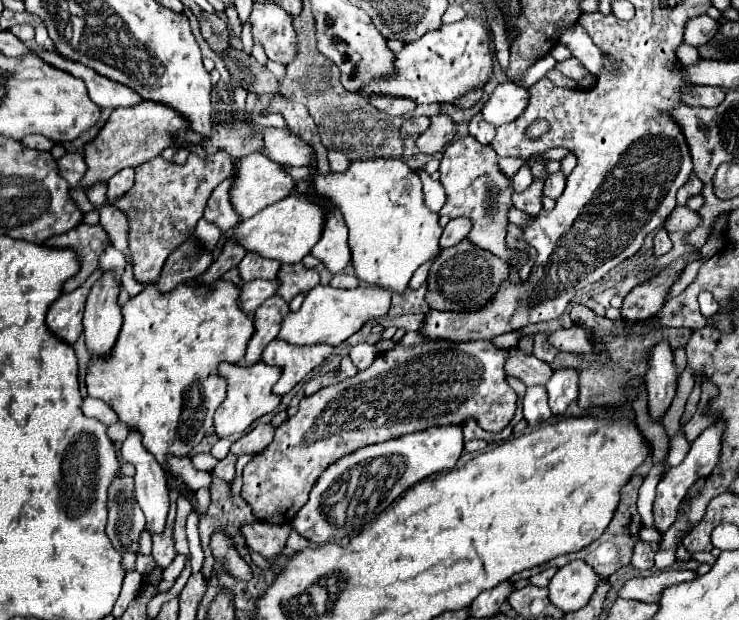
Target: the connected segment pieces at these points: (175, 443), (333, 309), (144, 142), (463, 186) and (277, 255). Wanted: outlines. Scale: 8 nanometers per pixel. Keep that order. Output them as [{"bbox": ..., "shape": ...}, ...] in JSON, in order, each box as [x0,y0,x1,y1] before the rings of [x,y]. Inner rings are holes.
[{"bbox":[86,279,254,511],"shape":[[[224,279],[216,285],[178,285],[170,293],[160,293],[156,287],[146,285],[142,293],[130,297],[122,307],[124,325],[108,357],[92,357],[86,369],[86,389],[90,397],[106,401],[118,419],[128,425],[130,431],[142,435],[142,445],[150,451],[168,475],[168,489],[176,489],[180,495],[190,495],[192,511],[198,509],[194,491],[168,469],[168,457],[186,457],[204,439],[206,429],[212,427],[212,415],[226,397],[226,381],[218,377],[218,365],[222,361],[242,363],[246,343],[254,333],[254,321],[238,309],[240,289]]]},{"bbox":[276,285,390,345],"shape":[[[316,285],[306,293],[306,299],[298,311],[290,311],[276,335],[276,339],[288,341],[290,345],[340,345],[352,333],[356,333],[368,319],[384,317],[390,309],[390,291],[382,287],[356,287],[356,289],[334,289],[330,285]]]},{"bbox":[80,101,190,189],"shape":[[[142,101],[142,105],[114,109],[106,125],[96,135],[96,139],[84,145],[84,161],[88,165],[88,173],[84,175],[84,181],[80,185],[88,189],[88,187],[94,187],[96,183],[106,183],[120,169],[138,167],[140,163],[158,157],[162,149],[174,143],[172,133],[182,129],[190,129],[186,119],[182,119],[170,107],[154,103],[154,101]]]},{"bbox":[440,137,526,261],"shape":[[[464,137],[458,141],[452,141],[440,161],[440,183],[446,189],[446,205],[440,209],[440,215],[450,217],[468,217],[474,227],[470,231],[470,241],[500,259],[508,261],[512,257],[524,261],[526,255],[520,255],[518,251],[510,251],[506,247],[506,225],[508,225],[508,209],[512,207],[512,181],[500,173],[498,169],[498,155],[492,147],[480,145],[474,137]]]},{"bbox":[224,195,324,263],"shape":[[[290,195],[282,201],[276,201],[268,207],[264,207],[260,213],[254,217],[240,221],[232,229],[224,233],[224,239],[232,239],[238,245],[242,245],[246,251],[258,253],[260,257],[276,259],[280,263],[298,263],[302,257],[310,253],[310,249],[316,245],[320,239],[320,231],[324,227],[324,205],[316,203],[314,199],[306,195]]]}]

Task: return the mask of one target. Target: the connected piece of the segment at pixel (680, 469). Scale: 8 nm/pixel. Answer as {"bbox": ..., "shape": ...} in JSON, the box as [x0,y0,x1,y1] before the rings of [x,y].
{"bbox":[654,423,722,533],"shape":[[[716,423],[710,425],[710,427],[692,443],[686,459],[684,459],[678,467],[672,467],[672,469],[668,469],[668,471],[662,475],[662,479],[660,479],[660,483],[658,483],[658,487],[656,487],[656,501],[654,501],[654,519],[656,519],[656,527],[658,527],[662,533],[668,529],[668,525],[672,525],[672,523],[676,521],[678,505],[680,505],[680,501],[686,497],[688,489],[690,489],[698,479],[708,477],[708,473],[714,469],[716,461],[720,459],[720,433],[722,433],[720,425],[716,425]]]}

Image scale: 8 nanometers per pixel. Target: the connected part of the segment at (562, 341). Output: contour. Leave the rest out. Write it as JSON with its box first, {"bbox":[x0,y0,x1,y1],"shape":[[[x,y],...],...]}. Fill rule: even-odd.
{"bbox":[548,327,594,351],"shape":[[[570,327],[570,329],[558,329],[554,333],[550,333],[548,341],[550,345],[554,345],[558,351],[592,351],[594,343],[588,341],[590,337],[586,337],[586,331],[582,327]]]}

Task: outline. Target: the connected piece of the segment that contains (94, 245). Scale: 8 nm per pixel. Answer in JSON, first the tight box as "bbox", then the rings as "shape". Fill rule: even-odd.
{"bbox":[44,225,110,293],"shape":[[[78,225],[76,229],[70,229],[68,233],[56,235],[48,241],[44,241],[46,247],[56,247],[56,249],[72,249],[78,255],[80,271],[68,279],[62,287],[62,293],[70,293],[76,287],[80,287],[88,275],[98,267],[98,257],[102,255],[104,247],[110,243],[106,231],[102,225]]]}

